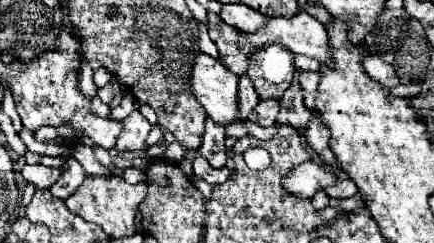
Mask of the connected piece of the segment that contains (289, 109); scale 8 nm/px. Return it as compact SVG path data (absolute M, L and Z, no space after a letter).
M294 78L294 84L288 88L286 96L280 102L280 114L278 114L278 124L286 124L298 130L298 134L304 134L308 128L312 112L304 106L302 102L302 92L298 92L298 80Z

